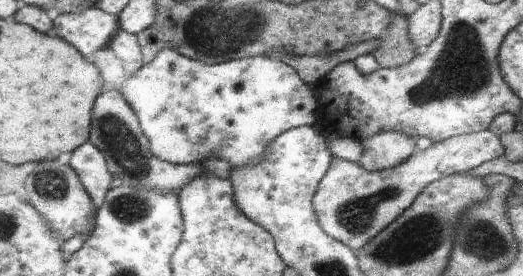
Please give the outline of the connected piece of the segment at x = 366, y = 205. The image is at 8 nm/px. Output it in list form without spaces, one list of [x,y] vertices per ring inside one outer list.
[[[488,129],[477,133],[468,133],[450,137],[443,141],[435,141],[432,146],[426,150],[419,150],[409,156],[404,162],[396,165],[394,169],[384,169],[383,171],[367,171],[364,170],[358,163],[348,162],[347,160],[332,158],[331,167],[327,173],[321,178],[317,191],[313,196],[313,209],[317,216],[320,228],[330,238],[345,244],[351,248],[353,253],[362,250],[366,243],[369,243],[375,236],[378,236],[391,222],[399,219],[407,208],[411,207],[412,203],[423,193],[427,186],[433,182],[443,179],[450,175],[456,175],[464,172],[469,172],[483,163],[493,160],[504,155],[504,149],[499,136],[493,129]]]

